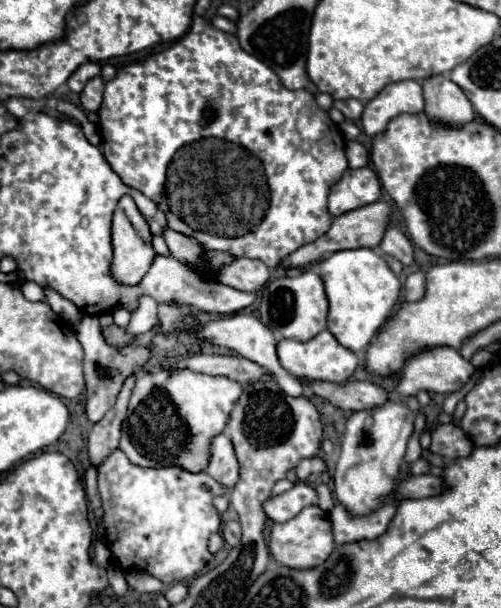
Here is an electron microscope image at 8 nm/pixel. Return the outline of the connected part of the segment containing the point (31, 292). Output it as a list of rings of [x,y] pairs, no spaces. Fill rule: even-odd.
[[[25,282],[25,284],[21,286],[21,292],[23,292],[23,296],[25,296],[27,300],[31,300],[31,302],[43,302],[43,300],[45,300],[43,288],[37,286],[35,282]]]

